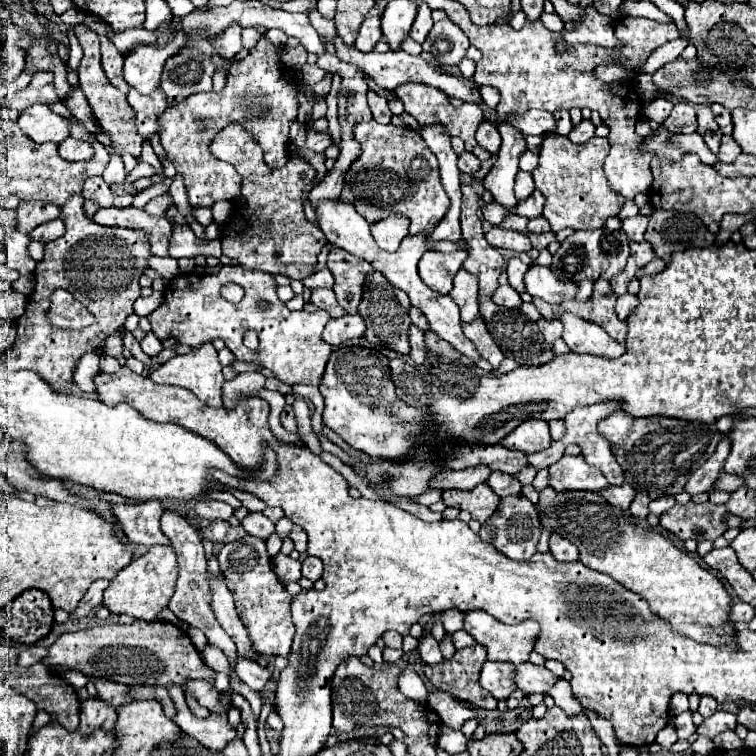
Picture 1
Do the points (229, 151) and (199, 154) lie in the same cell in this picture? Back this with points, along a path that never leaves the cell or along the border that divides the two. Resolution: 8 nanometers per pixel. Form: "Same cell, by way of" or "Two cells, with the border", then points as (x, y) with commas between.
Two cells, with the border (243, 176), (235, 170), (235, 167), (232, 167), (232, 164), (219, 160), (210, 149), (215, 136), (220, 134), (227, 124), (230, 124)

